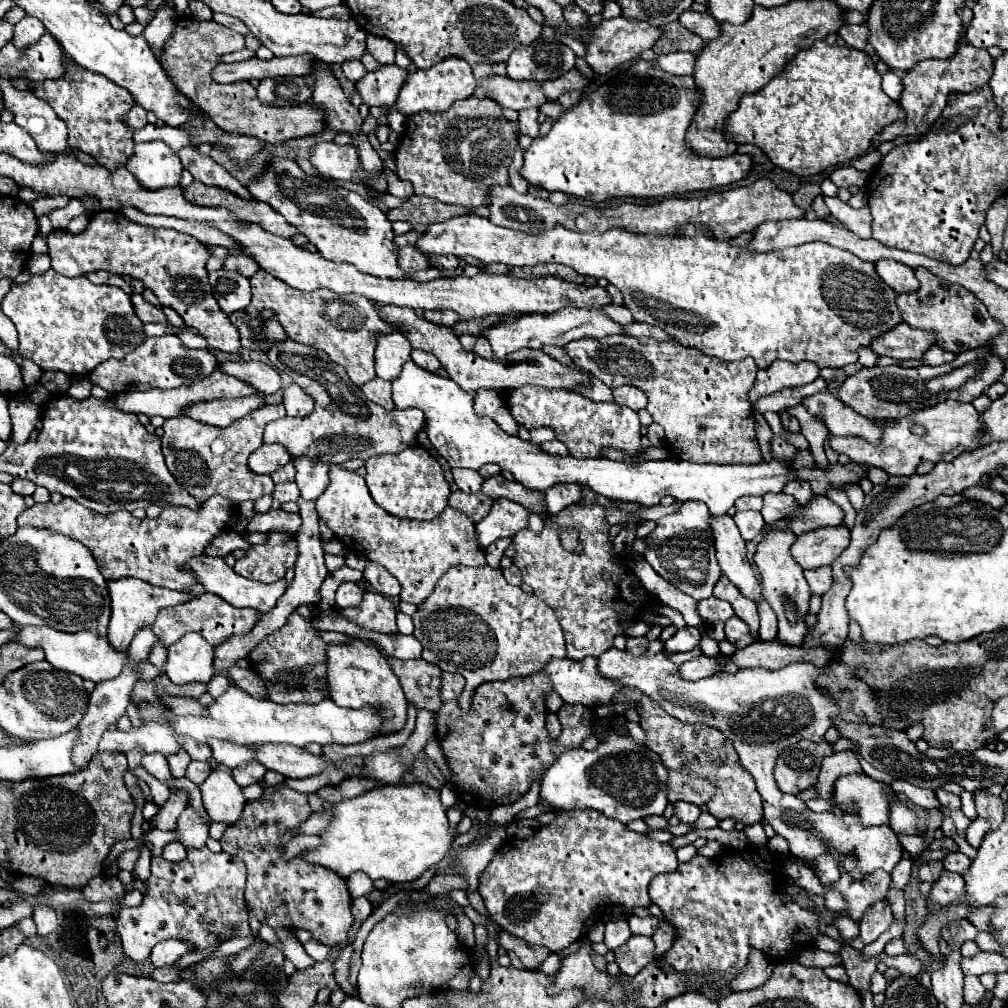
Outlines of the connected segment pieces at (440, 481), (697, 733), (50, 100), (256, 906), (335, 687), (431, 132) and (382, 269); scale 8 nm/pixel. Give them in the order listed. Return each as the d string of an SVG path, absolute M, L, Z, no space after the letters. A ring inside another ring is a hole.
M423 446L407 448L397 456L373 456L365 462L365 470L365 482L375 504L393 516L407 520L413 520L415 516L427 516L417 520L433 520L447 506L447 496L451 494L449 484L439 462Z
M643 696L641 708L637 710L641 714L641 728L647 734L647 748L657 752L663 760L663 764L669 770L681 770L687 768L695 772L701 778L709 778L717 786L717 794L711 798L707 804L709 812L719 818L735 818L737 822L755 824L763 820L763 806L761 806L761 796L757 794L755 782L751 774L739 764L739 758L731 746L731 742L717 730L709 728L705 724L683 724L677 718L669 716L657 702L651 698ZM701 730L707 730L711 734L703 734Z
M63 56L63 66L63 78L37 82L37 86L33 86L33 94L45 100L55 110L55 114L67 124L71 150L85 152L93 156L99 164L105 164L105 168L115 170L134 154L135 142L131 138L133 132L123 124L123 120L125 114L135 106L135 100L125 88L115 86L105 76L81 68L69 56Z
M279 786L279 790L273 794L271 800L251 800L245 804L245 810L241 814L241 822L235 822L229 826L221 838L221 846L227 854L237 854L247 866L247 888L245 888L245 906L247 910L261 922L275 928L291 928L291 930L309 930L313 938L317 938L321 944L337 946L347 940L349 928L353 926L353 914L351 914L351 896L347 890L345 880L335 874L333 870L325 870L325 866L313 866L311 862L305 862L303 856L295 856L291 860L285 858L285 846L281 844L281 836L297 830L301 822L305 822L311 816L311 808L307 804L307 794L295 792L287 786Z
M351 638L349 642L327 644L327 674L329 674L329 694L337 706L389 708L395 712L395 718L389 722L389 730L397 732L403 728L407 718L407 698L387 658L379 652L379 648L373 642Z
M471 96L467 100L455 102L445 112L439 112L439 114L419 112L407 118L405 132L401 134L401 144L397 148L397 158L395 158L397 176L401 180L411 182L417 196L429 196L445 204L457 204L457 206L467 206L467 208L485 206L493 184L501 184L501 186L509 184L507 168L513 160L517 140L519 140L517 124L509 122L501 114L501 106L497 102L489 98Z
M273 158L267 172L249 186L255 200L271 204L289 224L293 224L323 258L331 262L349 262L359 272L379 278L411 278L417 282L429 282L441 276L438 268L405 274L399 268L399 246L393 242L395 234L385 214L361 198L357 192L333 186L327 180L307 176L295 162L287 158Z

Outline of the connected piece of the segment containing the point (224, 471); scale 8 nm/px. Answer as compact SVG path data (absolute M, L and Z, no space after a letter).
M267 404L259 406L227 428L215 428L185 416L165 420L165 434L161 440L167 468L177 478L177 482L181 482L181 486L201 502L205 502L213 494L229 498L235 504L241 504L245 500L255 502L263 494L271 494L275 484L267 474L253 474L247 466L247 458L263 444L263 428L267 426L267 422L283 416L285 408L281 404Z

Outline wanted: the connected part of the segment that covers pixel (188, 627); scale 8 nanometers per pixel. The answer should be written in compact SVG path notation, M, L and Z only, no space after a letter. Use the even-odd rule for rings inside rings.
M201 594L201 596L193 596L189 602L183 602L181 606L161 610L161 614L157 614L157 620L151 626L153 626L153 632L157 634L157 638L165 646L175 644L187 632L203 634L203 638L209 644L217 646L217 644L225 642L225 638L229 638L231 634L247 634L255 626L257 620L259 620L257 610L233 608L231 604L227 604L223 598L217 598L215 594Z

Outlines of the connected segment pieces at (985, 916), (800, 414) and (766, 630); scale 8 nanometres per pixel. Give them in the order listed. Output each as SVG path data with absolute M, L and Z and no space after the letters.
M987 906L987 908L977 908L969 914L969 922L977 928L977 930L989 930L991 926L991 914L993 914L993 906Z
M797 404L797 406L787 408L787 410L789 410L789 414L793 414L793 416L799 418L801 430L803 430L803 434L805 434L809 446L811 446L811 454L813 454L815 462L817 462L819 466L827 466L829 460L827 460L827 456L825 456L823 442L825 442L825 438L827 438L829 432L827 432L825 424L823 424L823 422L817 422L817 418L811 416L803 404Z
M761 600L761 602L757 602L757 610L759 610L759 618L761 618L759 638L763 642L775 640L775 636L777 636L777 616L773 614L773 608L765 600Z

